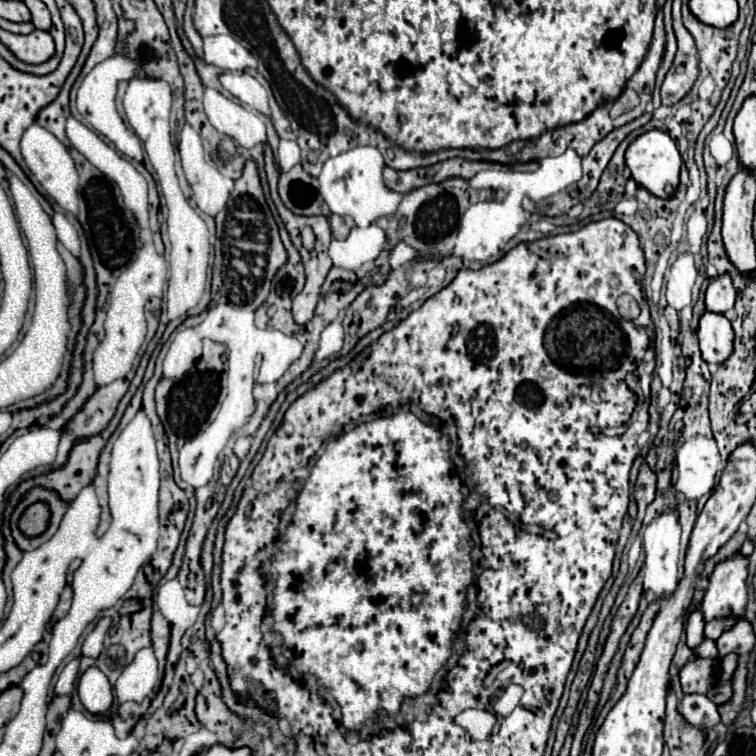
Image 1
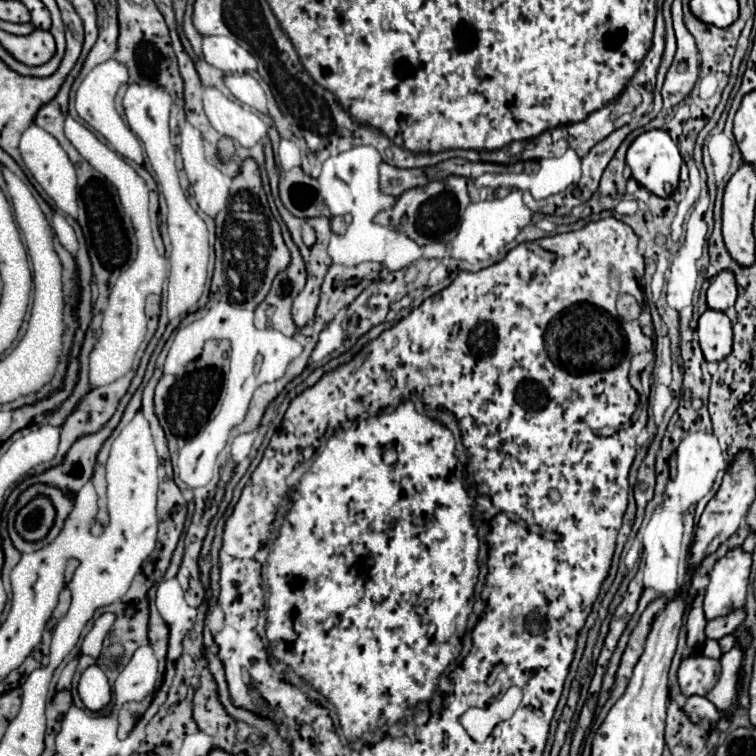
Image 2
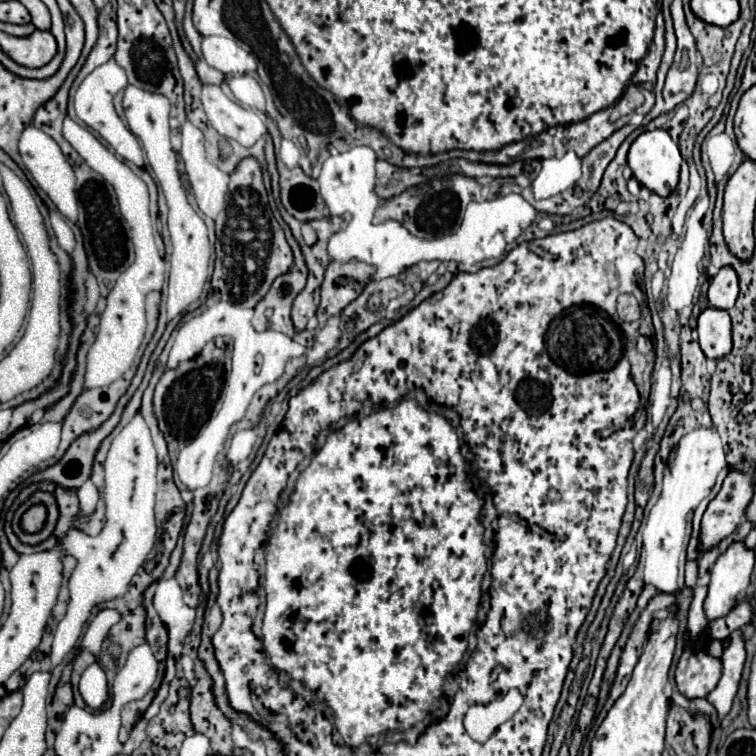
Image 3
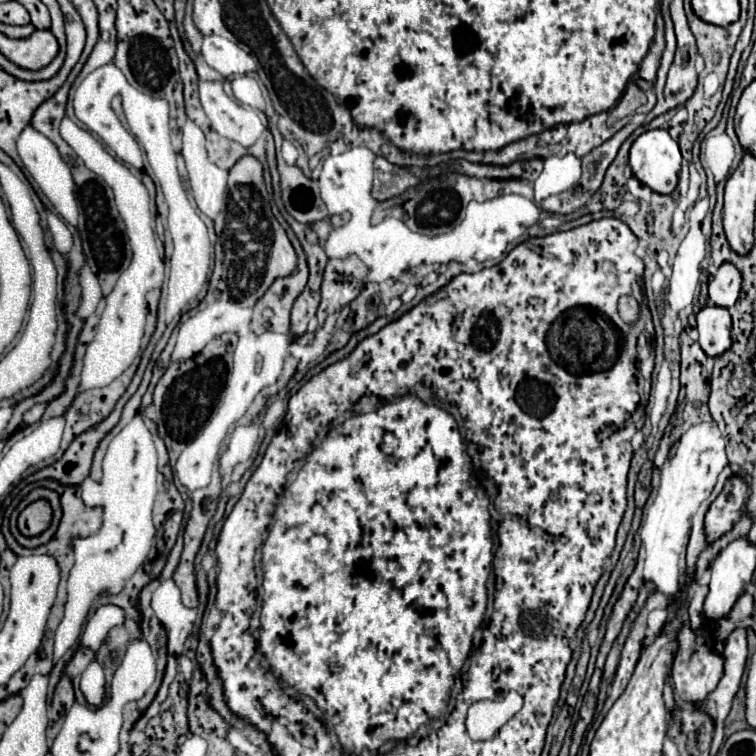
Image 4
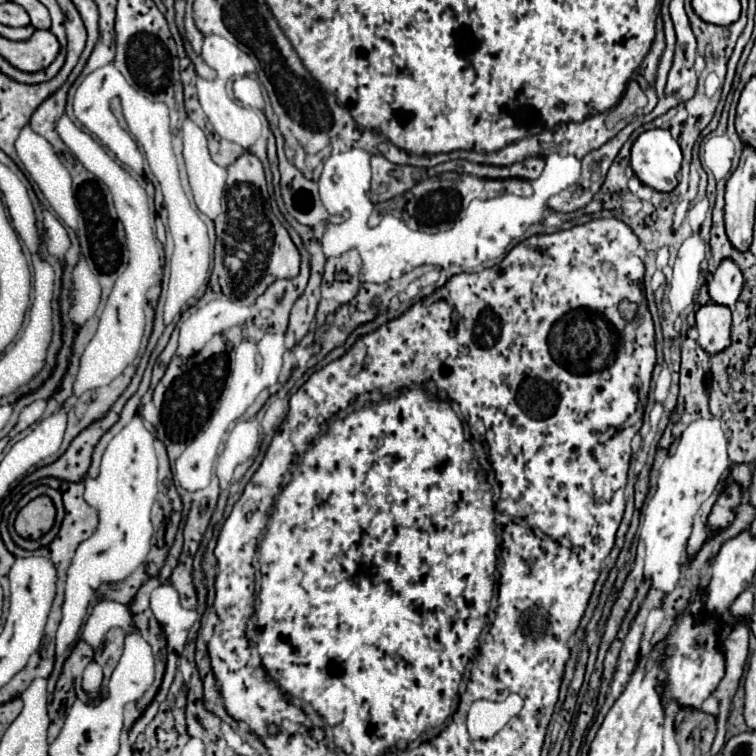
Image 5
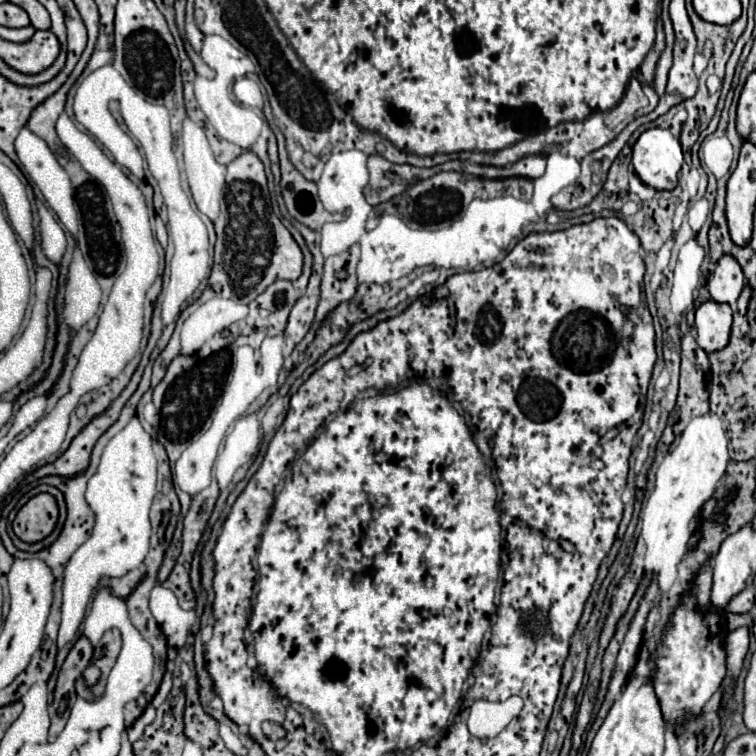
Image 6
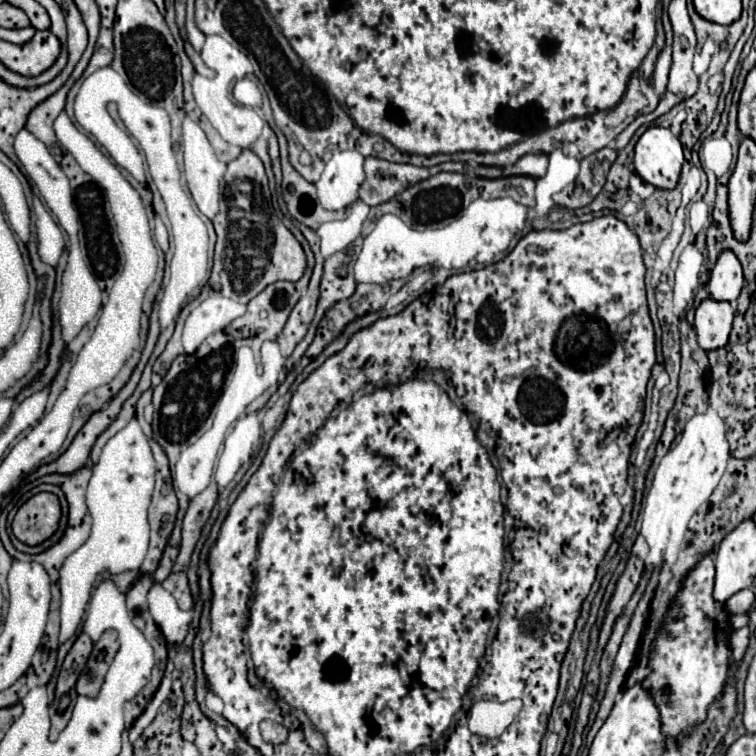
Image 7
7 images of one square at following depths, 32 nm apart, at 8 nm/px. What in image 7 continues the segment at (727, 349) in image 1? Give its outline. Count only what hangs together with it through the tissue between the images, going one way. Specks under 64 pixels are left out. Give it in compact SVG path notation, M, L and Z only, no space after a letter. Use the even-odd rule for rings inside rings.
M706 298L696 308L694 330L698 334L698 344L704 350L716 350L726 346L728 334L732 328L734 308L730 302L718 302L714 298Z

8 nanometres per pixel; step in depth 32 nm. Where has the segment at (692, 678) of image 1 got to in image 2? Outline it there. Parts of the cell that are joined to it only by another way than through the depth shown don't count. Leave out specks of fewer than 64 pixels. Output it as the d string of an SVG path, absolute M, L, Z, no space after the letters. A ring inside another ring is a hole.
M700 648L682 658L678 668L678 684L684 696L706 696L720 678L720 660L706 658Z

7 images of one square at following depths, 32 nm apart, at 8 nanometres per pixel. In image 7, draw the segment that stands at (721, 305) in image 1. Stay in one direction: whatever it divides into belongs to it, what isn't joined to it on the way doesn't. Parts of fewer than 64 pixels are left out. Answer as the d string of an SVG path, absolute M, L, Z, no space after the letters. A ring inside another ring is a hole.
M722 250L712 272L710 272L710 282L708 290L714 300L728 300L736 302L740 290L742 290L742 266L732 250Z

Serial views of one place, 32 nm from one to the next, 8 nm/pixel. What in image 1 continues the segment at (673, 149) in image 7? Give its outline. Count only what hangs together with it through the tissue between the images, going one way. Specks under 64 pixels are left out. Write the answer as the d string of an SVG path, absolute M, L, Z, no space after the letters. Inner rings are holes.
M648 130L640 134L626 150L626 166L632 172L632 178L658 198L670 198L678 186L682 158L676 148L676 142L664 130Z

